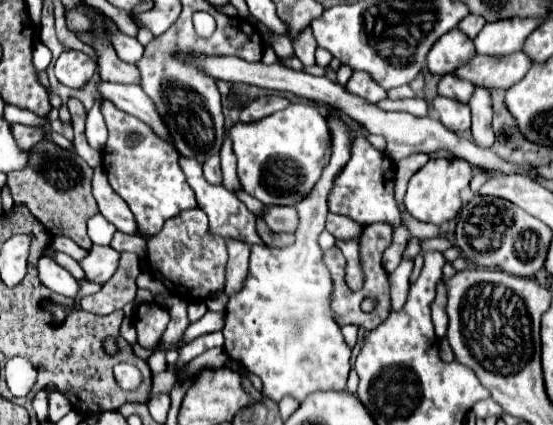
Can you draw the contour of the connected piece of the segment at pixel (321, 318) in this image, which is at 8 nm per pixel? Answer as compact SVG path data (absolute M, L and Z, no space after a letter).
M329 114L327 124L331 132L331 160L313 192L295 204L299 214L295 244L285 248L251 246L251 270L243 282L243 290L229 298L225 314L223 336L227 356L257 374L263 382L261 394L275 402L285 396L303 402L307 394L317 390L345 390L351 370L351 348L331 316L331 274L323 264L323 250L317 238L325 229L329 192L335 177L347 164L351 140L359 136L367 138L369 132L365 128L349 130L337 114Z

